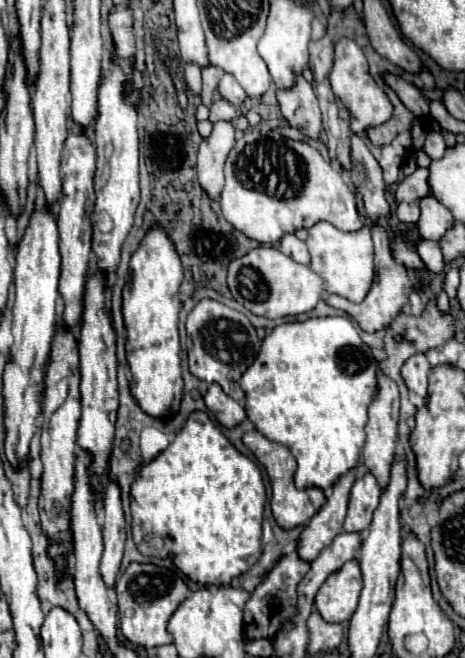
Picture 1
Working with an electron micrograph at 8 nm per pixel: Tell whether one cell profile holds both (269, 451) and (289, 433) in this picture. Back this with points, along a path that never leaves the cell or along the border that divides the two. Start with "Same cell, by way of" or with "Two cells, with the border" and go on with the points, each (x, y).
Two cells, with the border (252, 428), (258, 430), (268, 440), (280, 443), (290, 450), (297, 462), (297, 470), (294, 474), (296, 488), (320, 488), (320, 490), (327, 492)

